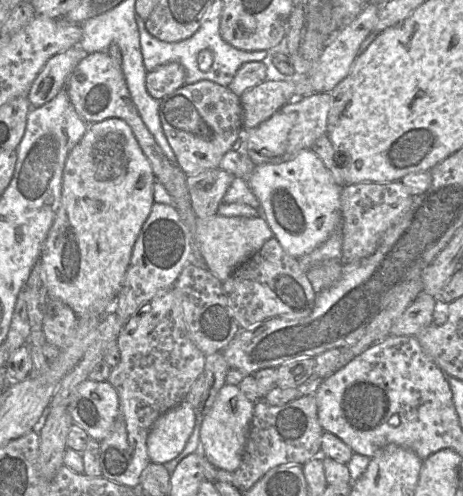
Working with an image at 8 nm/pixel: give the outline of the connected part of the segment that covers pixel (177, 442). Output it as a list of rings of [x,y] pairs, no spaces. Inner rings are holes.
[[[186,400],[163,413],[152,425],[147,438],[151,462],[165,464],[185,448],[195,426],[195,409]]]

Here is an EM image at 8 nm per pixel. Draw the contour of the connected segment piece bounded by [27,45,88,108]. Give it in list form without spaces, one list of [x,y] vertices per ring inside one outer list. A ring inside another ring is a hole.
[[[79,45],[51,57],[34,80],[27,99],[31,107],[40,107],[66,88],[69,76],[87,55]]]

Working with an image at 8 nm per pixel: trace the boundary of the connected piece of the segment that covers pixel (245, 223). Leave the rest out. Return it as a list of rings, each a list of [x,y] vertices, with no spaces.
[[[219,214],[197,218],[195,242],[204,259],[205,267],[224,282],[247,259],[258,252],[264,243],[274,237],[263,215],[256,217],[226,217]]]

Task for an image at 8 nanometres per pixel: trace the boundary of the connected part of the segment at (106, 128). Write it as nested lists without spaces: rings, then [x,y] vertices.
[[[108,118],[89,124],[81,141],[70,152],[63,172],[60,206],[38,262],[45,272],[48,293],[68,305],[77,318],[114,312],[133,246],[155,203],[153,189],[156,182],[149,160],[123,119]]]

